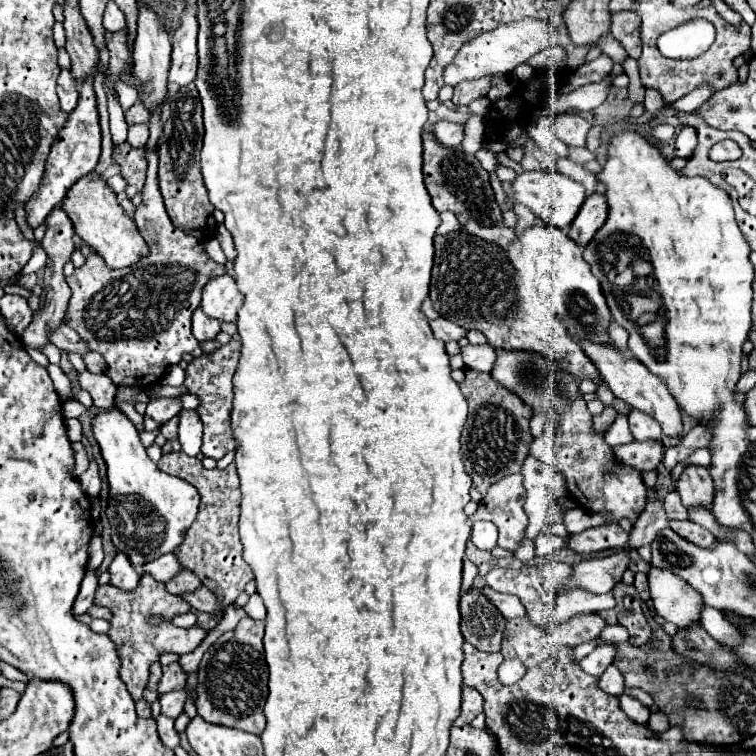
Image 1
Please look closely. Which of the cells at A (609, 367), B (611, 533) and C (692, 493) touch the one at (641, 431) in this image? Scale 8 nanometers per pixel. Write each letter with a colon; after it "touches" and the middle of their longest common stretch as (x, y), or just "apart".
A: touches (650, 416)
B: apart
C: apart

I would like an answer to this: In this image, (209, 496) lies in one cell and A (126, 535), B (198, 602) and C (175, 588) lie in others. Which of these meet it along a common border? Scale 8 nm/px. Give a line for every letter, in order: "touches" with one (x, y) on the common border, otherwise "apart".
A: touches (197, 494)
B: touches (214, 594)
C: touches (194, 574)

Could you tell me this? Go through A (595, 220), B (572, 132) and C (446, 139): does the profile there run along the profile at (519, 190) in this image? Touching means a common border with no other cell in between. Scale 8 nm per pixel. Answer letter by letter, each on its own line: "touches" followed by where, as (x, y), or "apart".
A: touches (577, 214)
B: apart
C: apart

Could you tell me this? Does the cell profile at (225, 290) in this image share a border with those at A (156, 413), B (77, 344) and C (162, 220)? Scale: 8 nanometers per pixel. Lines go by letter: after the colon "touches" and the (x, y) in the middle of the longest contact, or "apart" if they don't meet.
A: apart
B: apart
C: touches (205, 285)

